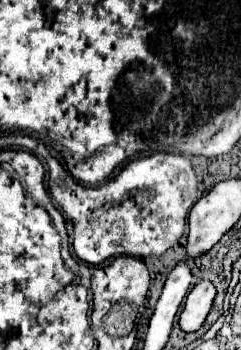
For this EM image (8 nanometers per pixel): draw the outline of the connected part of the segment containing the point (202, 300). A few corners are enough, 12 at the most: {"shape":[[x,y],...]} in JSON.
{"shape":[[211,282],[189,292],[179,326],[197,332],[215,298]]}

